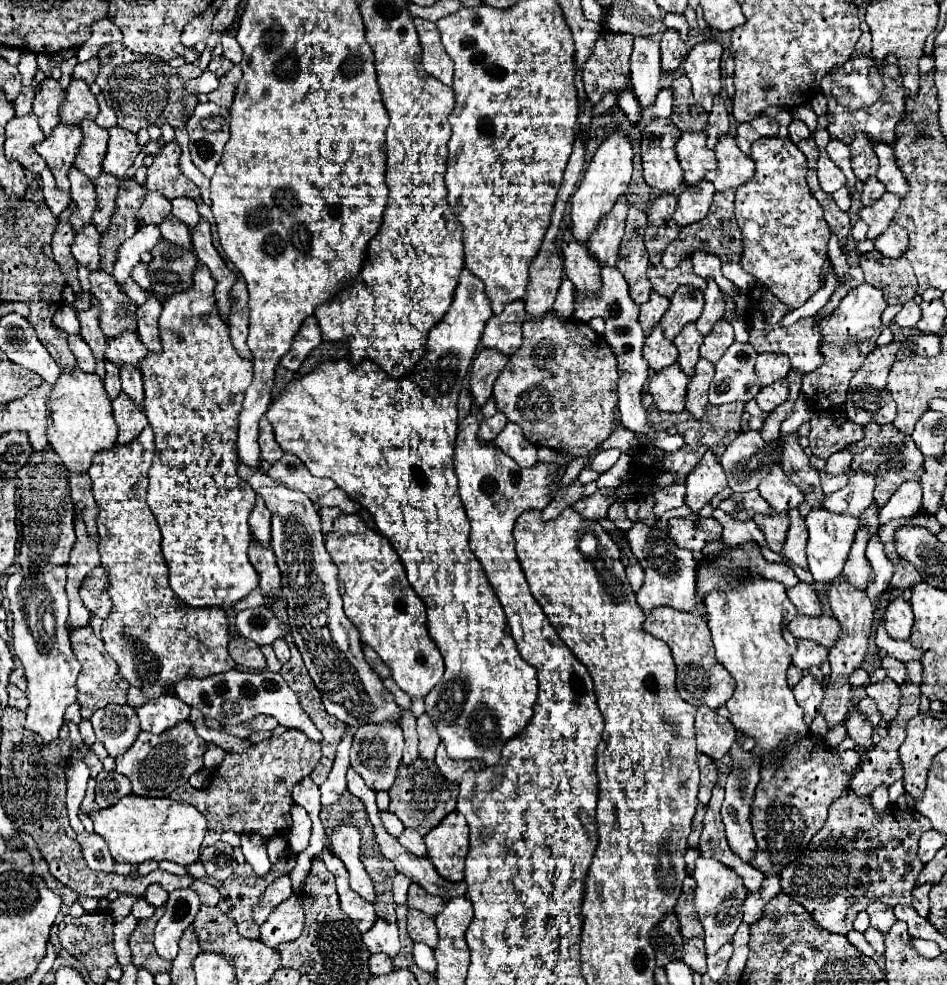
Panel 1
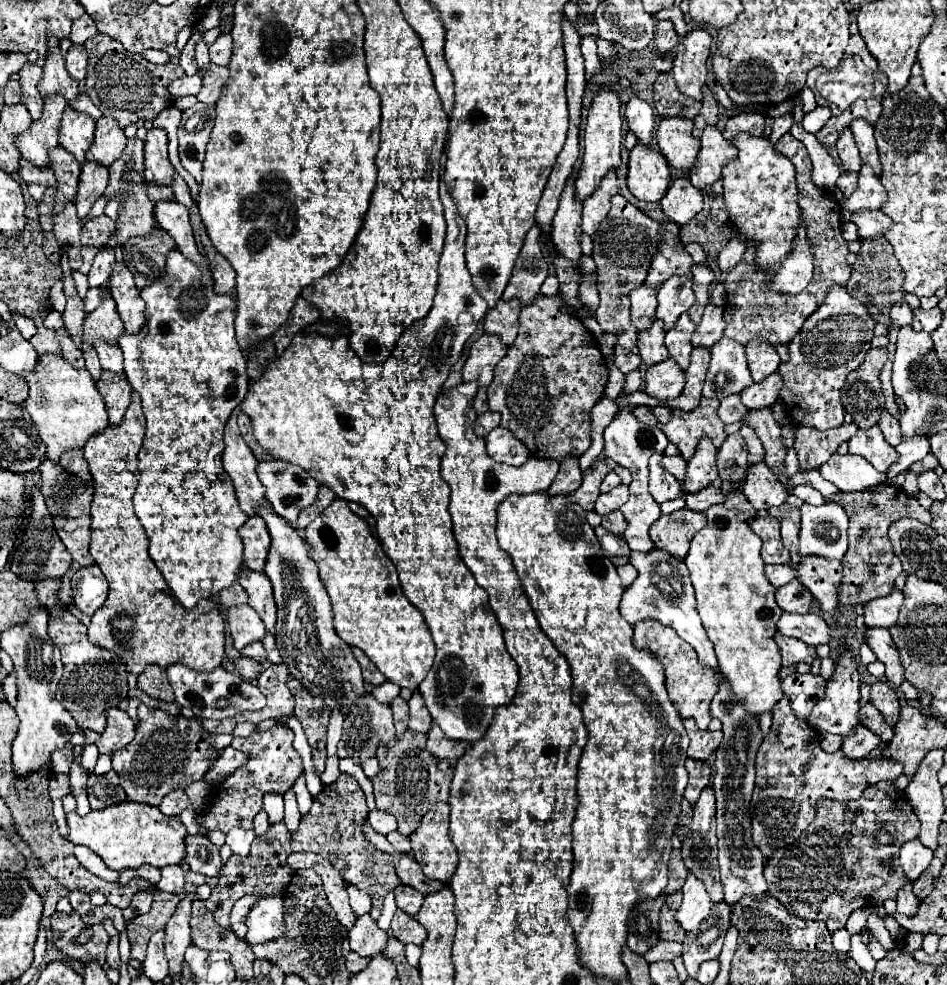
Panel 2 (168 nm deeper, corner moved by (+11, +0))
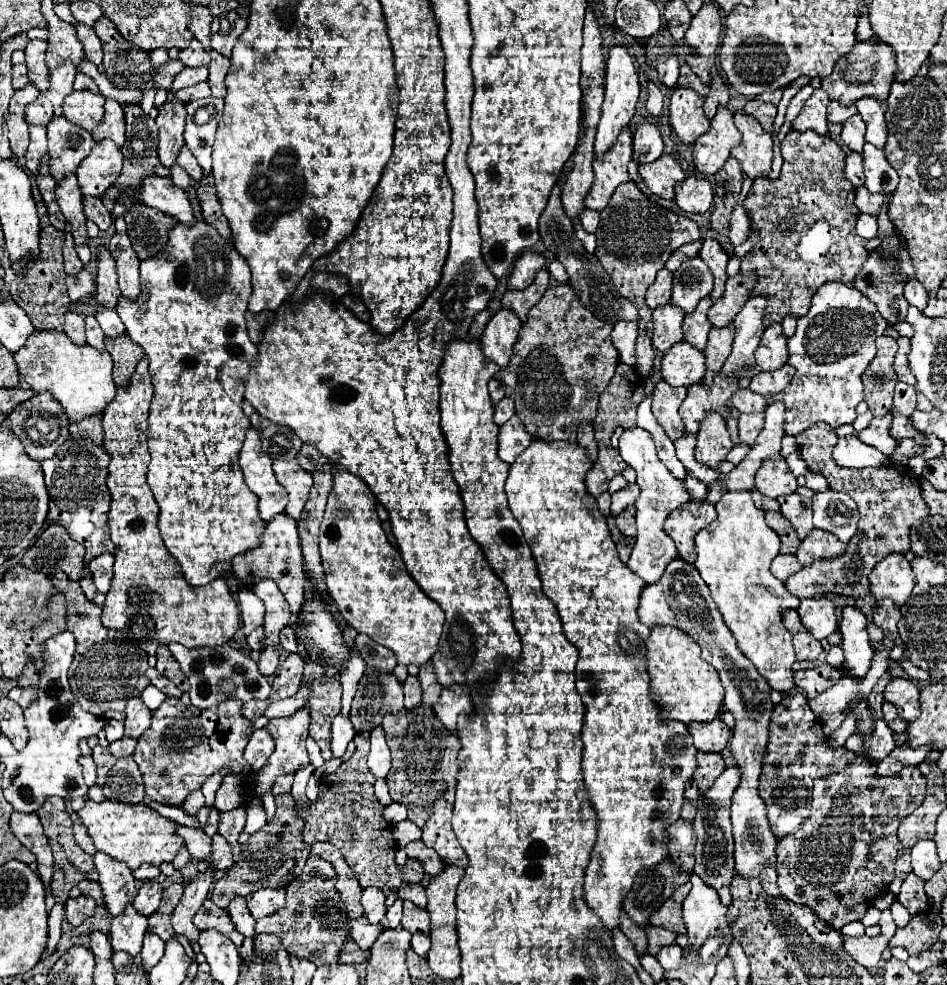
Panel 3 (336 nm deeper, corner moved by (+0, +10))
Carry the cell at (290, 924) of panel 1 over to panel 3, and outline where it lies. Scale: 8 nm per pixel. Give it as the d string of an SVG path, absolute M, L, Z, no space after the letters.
M259 889L247 895L245 899L247 899L247 909L251 911L251 915L255 919L261 919L283 907L285 891L283 889Z

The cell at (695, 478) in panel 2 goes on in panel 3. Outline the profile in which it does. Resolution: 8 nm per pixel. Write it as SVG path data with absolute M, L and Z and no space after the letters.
M707 413L697 433L695 459L707 467L717 467L725 459L725 455L731 451L731 447L733 443L729 439L725 419L715 413Z

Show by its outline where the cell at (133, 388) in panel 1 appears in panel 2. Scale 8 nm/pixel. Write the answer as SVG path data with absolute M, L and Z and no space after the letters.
M96 343L96 353L100 357L100 365L104 371L110 371L110 373L116 373L116 375L122 375L124 373L124 367L122 367L122 351L120 347L114 347L114 345L108 345L108 343Z

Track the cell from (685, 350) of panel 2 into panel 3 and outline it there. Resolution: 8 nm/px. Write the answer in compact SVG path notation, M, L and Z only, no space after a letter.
M705 297L699 301L697 309L693 313L687 313L685 319L683 319L683 335L685 335L685 341L689 341L693 347L697 349L705 349L707 345L707 335L709 335L709 329L711 329L711 323L707 319L707 311L711 307L711 299Z

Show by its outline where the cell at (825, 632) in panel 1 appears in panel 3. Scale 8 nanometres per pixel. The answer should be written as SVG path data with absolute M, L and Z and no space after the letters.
M815 597L815 599L801 599L799 615L803 625L811 631L815 639L825 639L829 633L835 633L839 627L835 605L827 597Z

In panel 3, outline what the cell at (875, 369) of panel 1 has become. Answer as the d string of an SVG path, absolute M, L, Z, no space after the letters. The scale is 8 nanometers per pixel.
M877 337L877 355L863 373L865 401L873 415L891 413L893 389L897 385L897 375L893 371L893 357L897 353L897 341L893 337Z

